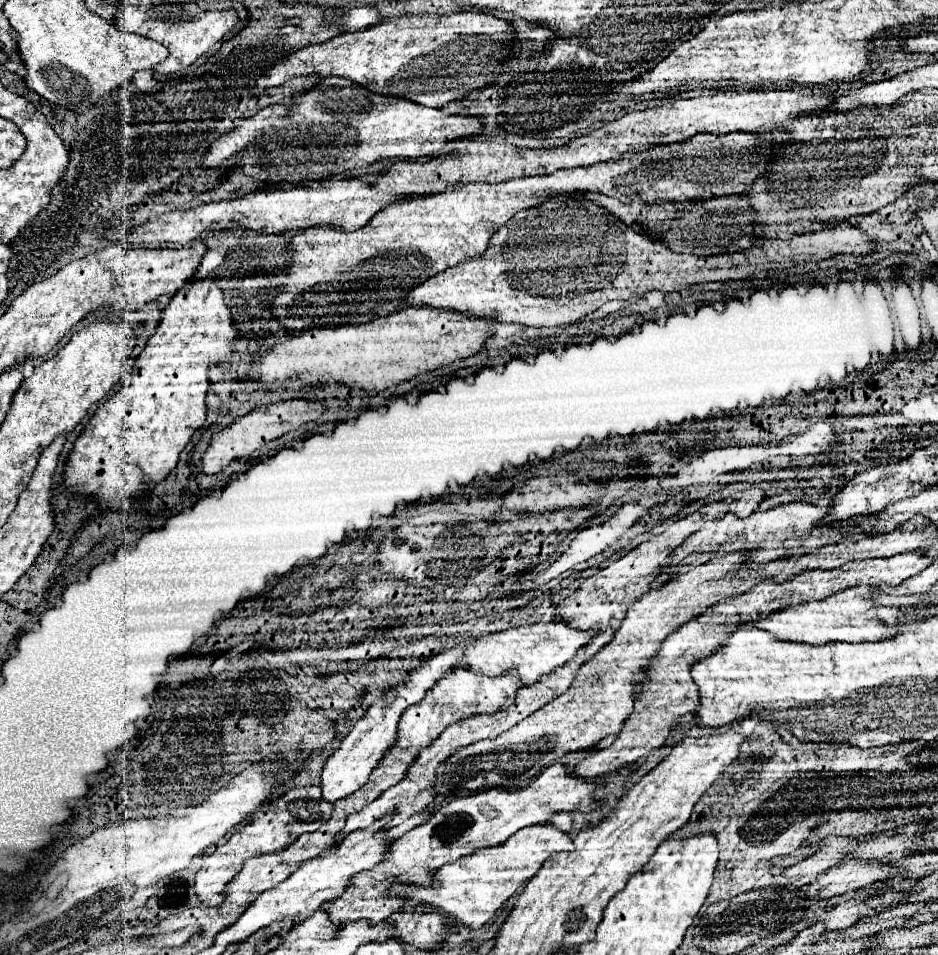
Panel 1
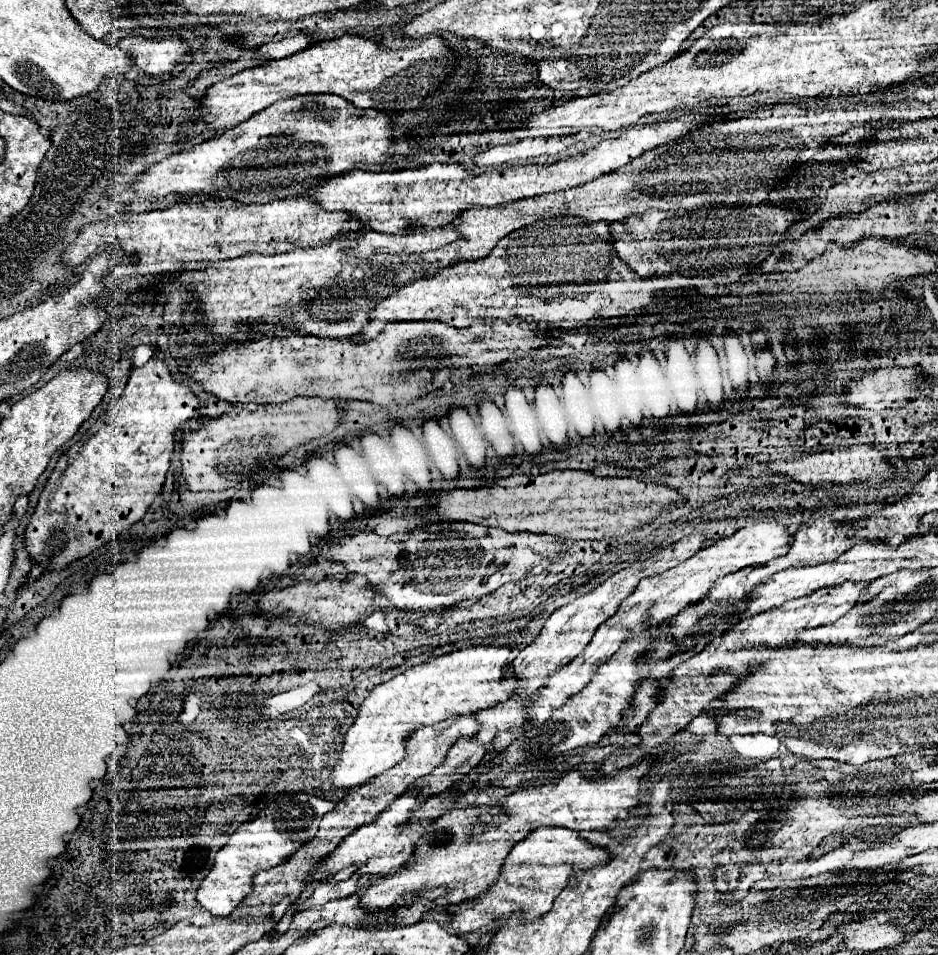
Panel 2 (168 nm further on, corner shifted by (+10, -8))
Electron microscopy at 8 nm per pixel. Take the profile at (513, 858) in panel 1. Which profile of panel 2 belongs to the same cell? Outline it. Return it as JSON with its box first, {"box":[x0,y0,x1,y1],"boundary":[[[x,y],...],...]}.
{"box":[451,828,611,932],"boundary":[[[539,828],[529,834],[523,842],[517,842],[507,862],[501,870],[501,878],[497,884],[487,890],[483,896],[475,898],[475,904],[467,910],[451,914],[451,926],[457,932],[473,932],[481,926],[487,926],[495,918],[507,918],[513,912],[521,910],[521,922],[535,922],[545,916],[553,908],[553,900],[559,896],[563,888],[569,886],[569,878],[573,870],[589,870],[595,864],[607,864],[611,854],[583,840],[577,832],[567,828]]]}

